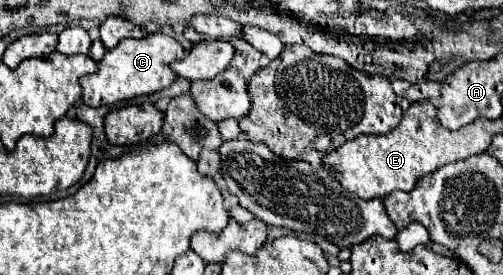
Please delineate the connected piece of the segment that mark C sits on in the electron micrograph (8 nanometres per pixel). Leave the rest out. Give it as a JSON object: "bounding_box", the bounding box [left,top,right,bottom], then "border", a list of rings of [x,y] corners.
{"bounding_box":[80,32,184,108],"border":[[[162,32],[148,34],[146,38],[140,38],[140,40],[134,40],[134,38],[122,40],[116,48],[104,54],[104,58],[98,64],[98,72],[80,78],[82,102],[86,106],[98,108],[98,106],[116,104],[122,100],[132,100],[144,94],[160,92],[176,80],[176,74],[170,68],[170,64],[175,60],[182,60],[184,56],[184,48],[172,36],[166,36]]]}

